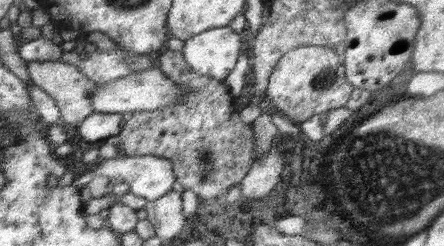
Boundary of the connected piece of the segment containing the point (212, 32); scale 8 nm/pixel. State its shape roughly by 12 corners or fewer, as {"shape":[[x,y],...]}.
{"shape":[[229,25],[184,41],[195,72],[223,80],[241,54]]}

